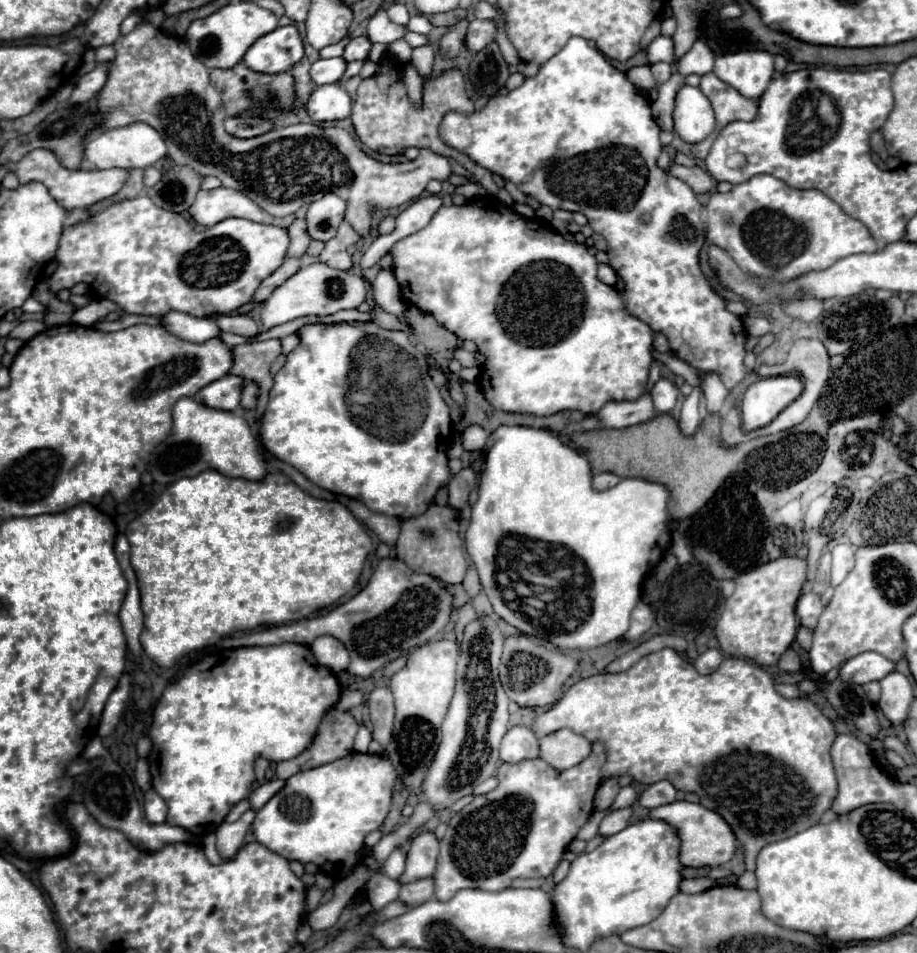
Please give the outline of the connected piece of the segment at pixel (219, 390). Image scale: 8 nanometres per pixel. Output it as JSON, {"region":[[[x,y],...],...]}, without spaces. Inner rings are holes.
{"region":[[[227,374],[219,380],[211,382],[209,386],[201,388],[193,396],[193,400],[203,406],[209,406],[209,408],[235,412],[241,406],[241,390],[243,390],[243,378],[235,376],[235,374]]]}

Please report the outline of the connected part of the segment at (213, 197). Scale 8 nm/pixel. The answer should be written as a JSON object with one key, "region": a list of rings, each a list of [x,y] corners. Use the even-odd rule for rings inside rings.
{"region":[[[215,188],[209,192],[201,190],[187,212],[201,226],[215,226],[225,218],[247,218],[253,222],[265,220],[265,212],[257,204],[231,188]]]}

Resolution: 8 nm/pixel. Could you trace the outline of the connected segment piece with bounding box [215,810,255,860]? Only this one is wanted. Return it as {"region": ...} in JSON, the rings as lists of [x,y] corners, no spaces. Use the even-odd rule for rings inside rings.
{"region":[[[247,810],[237,822],[223,822],[219,828],[217,828],[217,852],[221,854],[221,858],[229,860],[233,858],[233,854],[237,854],[237,850],[243,846],[243,840],[245,840],[245,834],[249,830],[249,826],[253,824],[253,818],[255,818],[255,812],[253,810]]]}

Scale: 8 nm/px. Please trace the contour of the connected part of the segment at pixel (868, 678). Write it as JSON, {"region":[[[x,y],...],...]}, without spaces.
{"region":[[[863,652],[853,658],[849,658],[843,666],[839,676],[843,680],[855,682],[855,684],[867,684],[873,680],[885,678],[885,674],[895,672],[895,662],[885,658],[883,654],[877,652]]]}

